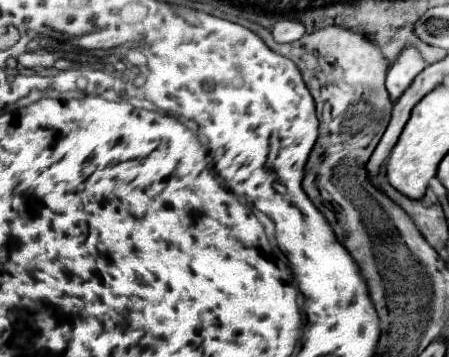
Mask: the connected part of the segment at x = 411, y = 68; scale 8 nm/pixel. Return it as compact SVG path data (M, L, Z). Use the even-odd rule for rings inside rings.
M404 46L390 66L388 78L386 78L386 88L392 96L392 100L398 100L404 90L412 84L412 80L426 68L424 56L416 46Z

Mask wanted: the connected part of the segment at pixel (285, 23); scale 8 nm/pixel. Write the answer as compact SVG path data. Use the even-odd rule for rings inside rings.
M278 20L272 26L272 36L276 42L294 42L304 34L304 24L294 20Z

